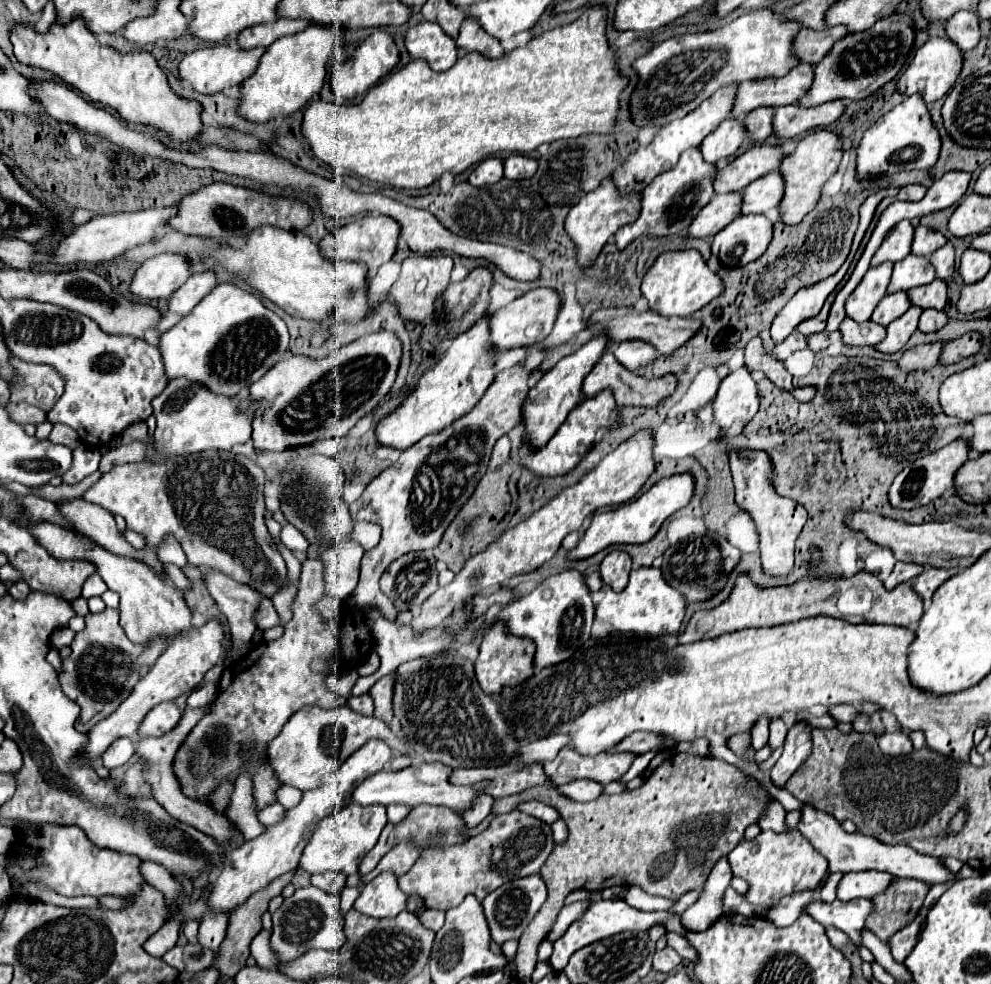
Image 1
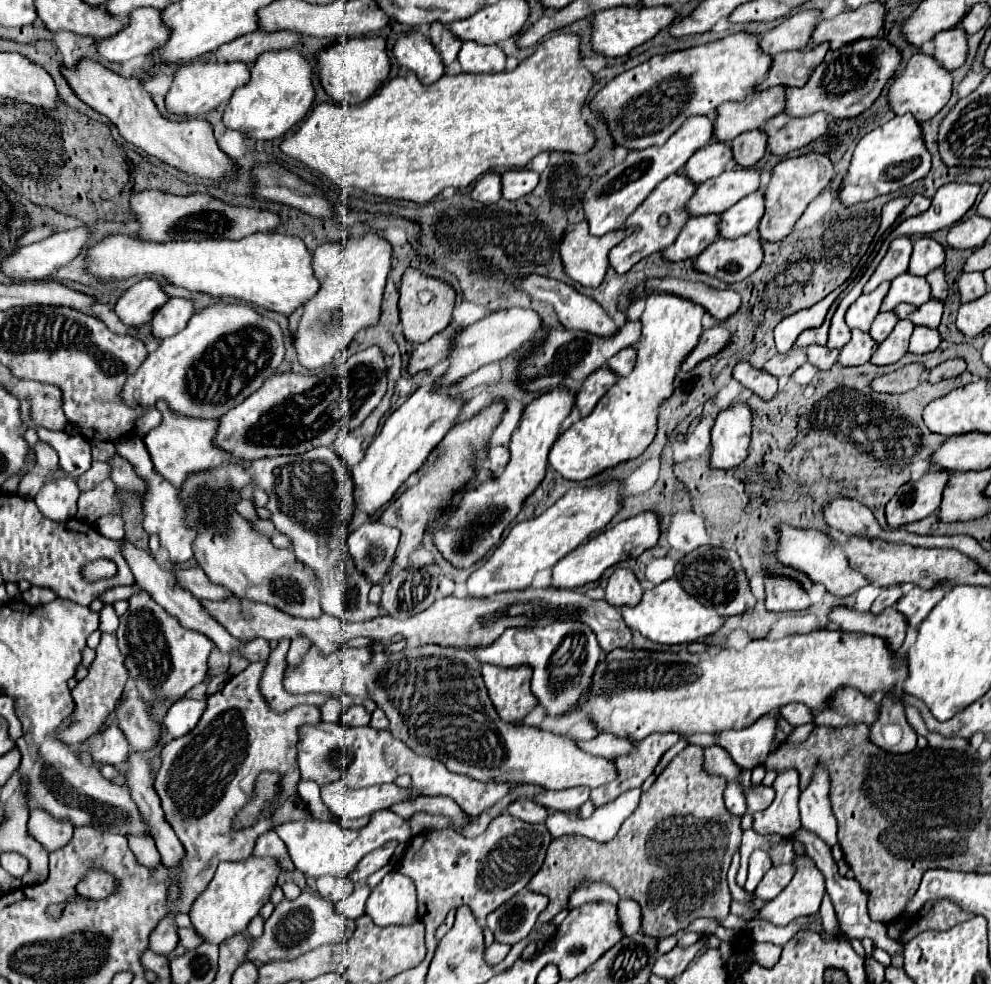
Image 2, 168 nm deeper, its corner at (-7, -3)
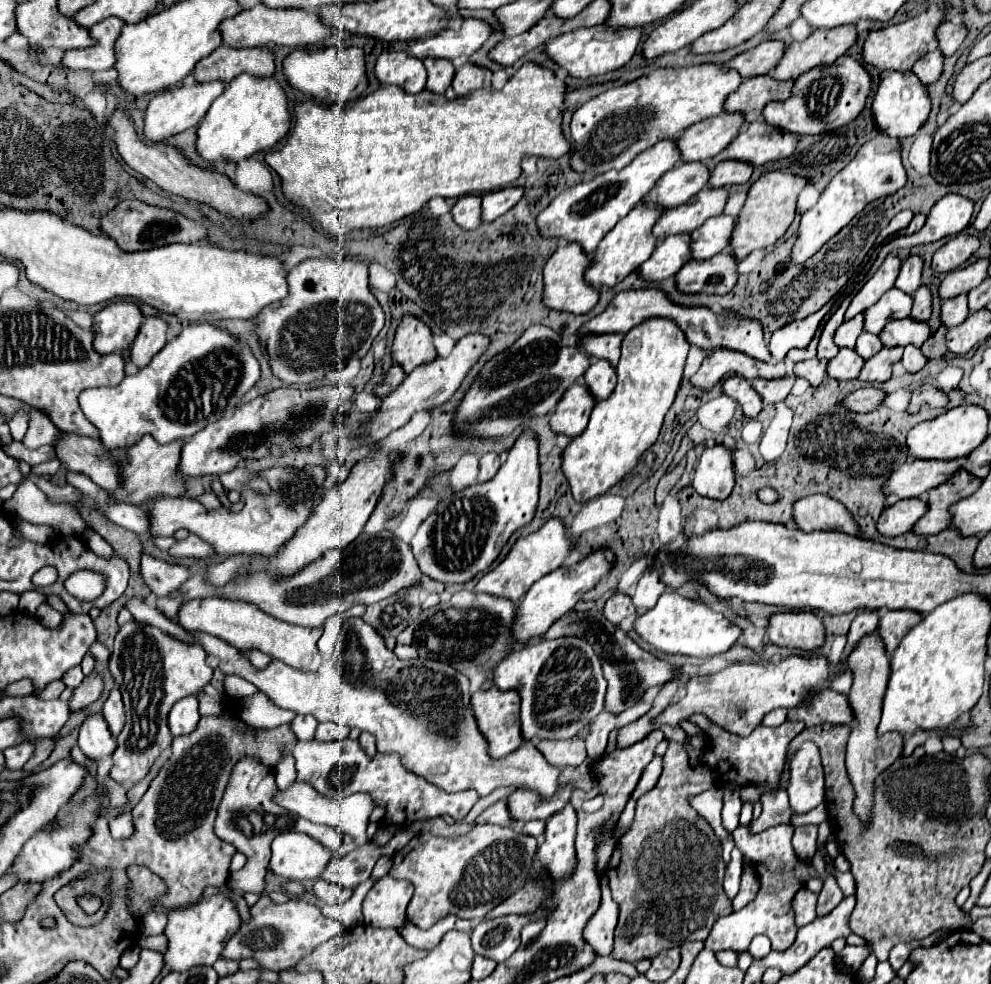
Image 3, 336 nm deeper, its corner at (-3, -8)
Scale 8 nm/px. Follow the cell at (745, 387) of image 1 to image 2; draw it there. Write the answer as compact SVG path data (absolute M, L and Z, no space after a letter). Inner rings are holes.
M737 404L723 410L711 430L709 466L715 470L731 470L747 458L751 436L751 410Z

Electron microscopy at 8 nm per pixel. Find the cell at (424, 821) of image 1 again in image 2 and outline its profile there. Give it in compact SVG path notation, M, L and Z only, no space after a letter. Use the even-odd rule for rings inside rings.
M391 840L391 842L387 842L385 846L381 846L381 848L377 848L377 850L369 852L369 854L359 862L359 866L355 866L355 870L349 874L349 880L353 880L355 884L367 880L375 870L383 868L383 866L389 862L389 858L393 856L397 844L399 844L397 840Z

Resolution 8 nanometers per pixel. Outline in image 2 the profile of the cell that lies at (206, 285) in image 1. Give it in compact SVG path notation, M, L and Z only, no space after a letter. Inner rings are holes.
M171 298L153 316L153 320L151 320L151 334L155 338L159 338L159 340L169 338L169 336L181 332L187 326L191 316L193 316L193 302L191 300Z

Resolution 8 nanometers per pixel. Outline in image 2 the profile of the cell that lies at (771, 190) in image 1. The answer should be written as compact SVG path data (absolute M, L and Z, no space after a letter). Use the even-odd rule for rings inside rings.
M759 190L745 196L743 200L739 200L735 206L731 206L719 216L719 236L733 240L745 234L753 234L757 230L763 210L765 210L765 202Z

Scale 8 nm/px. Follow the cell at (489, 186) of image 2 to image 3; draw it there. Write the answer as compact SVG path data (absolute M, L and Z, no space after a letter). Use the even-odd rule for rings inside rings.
M465 195L465 197L461 197L453 205L451 215L465 229L479 227L481 225L481 197L479 195Z

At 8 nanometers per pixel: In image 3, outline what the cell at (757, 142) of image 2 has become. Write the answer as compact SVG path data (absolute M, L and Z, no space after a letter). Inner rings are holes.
M725 159L715 165L713 179L709 179L709 183L713 187L723 187L723 185L729 187L729 185L737 185L737 183L747 183L751 173L753 173L751 163L743 163L737 159Z

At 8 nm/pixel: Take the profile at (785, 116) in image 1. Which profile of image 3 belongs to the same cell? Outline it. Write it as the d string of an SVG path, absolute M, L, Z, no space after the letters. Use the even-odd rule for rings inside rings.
M759 119L747 125L747 129L733 139L733 143L721 151L721 155L713 157L709 167L717 165L721 159L739 159L749 161L753 165L765 165L769 161L785 159L787 155L793 155L797 149L799 135L781 131L767 121Z

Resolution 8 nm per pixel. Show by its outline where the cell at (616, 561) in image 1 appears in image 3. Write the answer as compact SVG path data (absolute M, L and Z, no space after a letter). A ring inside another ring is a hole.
M613 593L603 609L603 615L613 623L613 625L621 625L625 619L635 615L635 605L631 603L631 597L625 593Z

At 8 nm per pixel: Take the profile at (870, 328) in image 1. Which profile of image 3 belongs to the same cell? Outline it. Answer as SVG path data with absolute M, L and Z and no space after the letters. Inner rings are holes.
M843 347L837 357L833 357L827 365L827 375L833 377L833 379L839 379L839 381L847 381L847 379L855 379L859 377L861 373L861 367L863 367L863 357L857 355L855 349L849 349L849 347Z

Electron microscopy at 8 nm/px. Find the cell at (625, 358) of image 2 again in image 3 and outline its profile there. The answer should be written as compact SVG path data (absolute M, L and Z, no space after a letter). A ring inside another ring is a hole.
M599 359L585 371L583 379L585 379L585 385L589 387L589 391L595 395L595 399L601 401L601 399L609 397L615 387L617 369L607 359Z

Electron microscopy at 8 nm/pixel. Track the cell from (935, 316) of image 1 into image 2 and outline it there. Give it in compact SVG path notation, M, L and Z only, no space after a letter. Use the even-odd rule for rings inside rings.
M917 326L913 330L913 334L911 334L909 350L907 352L911 352L911 354L929 354L939 344L941 344L941 338L939 338L939 332L937 330L929 330L925 326Z

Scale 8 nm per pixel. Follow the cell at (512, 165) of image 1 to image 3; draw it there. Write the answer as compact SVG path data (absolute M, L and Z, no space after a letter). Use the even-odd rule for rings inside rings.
M505 187L483 195L483 221L495 221L523 197L523 187Z

